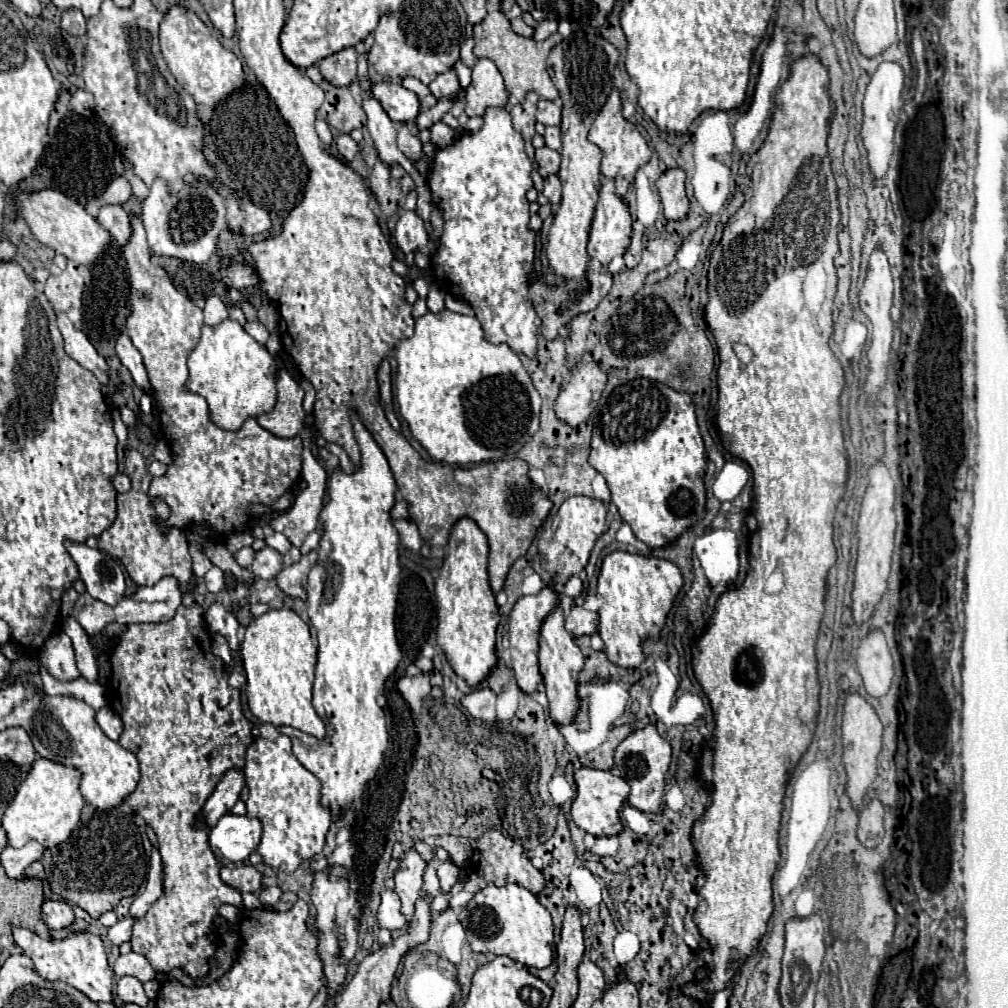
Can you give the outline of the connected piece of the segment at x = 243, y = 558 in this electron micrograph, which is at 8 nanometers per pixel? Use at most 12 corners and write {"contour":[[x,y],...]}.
{"contour":[[243,547],[233,557],[242,567],[250,567],[255,551]]}

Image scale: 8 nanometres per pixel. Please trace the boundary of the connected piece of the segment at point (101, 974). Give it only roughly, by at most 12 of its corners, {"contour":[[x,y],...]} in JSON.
{"contour":[[14,927],[48,981],[114,1001],[104,943],[88,931],[62,941]]}

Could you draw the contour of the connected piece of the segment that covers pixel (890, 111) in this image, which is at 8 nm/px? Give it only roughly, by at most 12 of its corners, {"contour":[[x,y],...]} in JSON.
{"contour":[[882,61],[864,93],[862,141],[884,177],[902,109],[904,71]]}

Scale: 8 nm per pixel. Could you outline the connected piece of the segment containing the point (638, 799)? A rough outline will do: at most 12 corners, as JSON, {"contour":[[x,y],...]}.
{"contour":[[654,725],[628,735],[614,761],[628,803],[660,815],[670,743]]}

